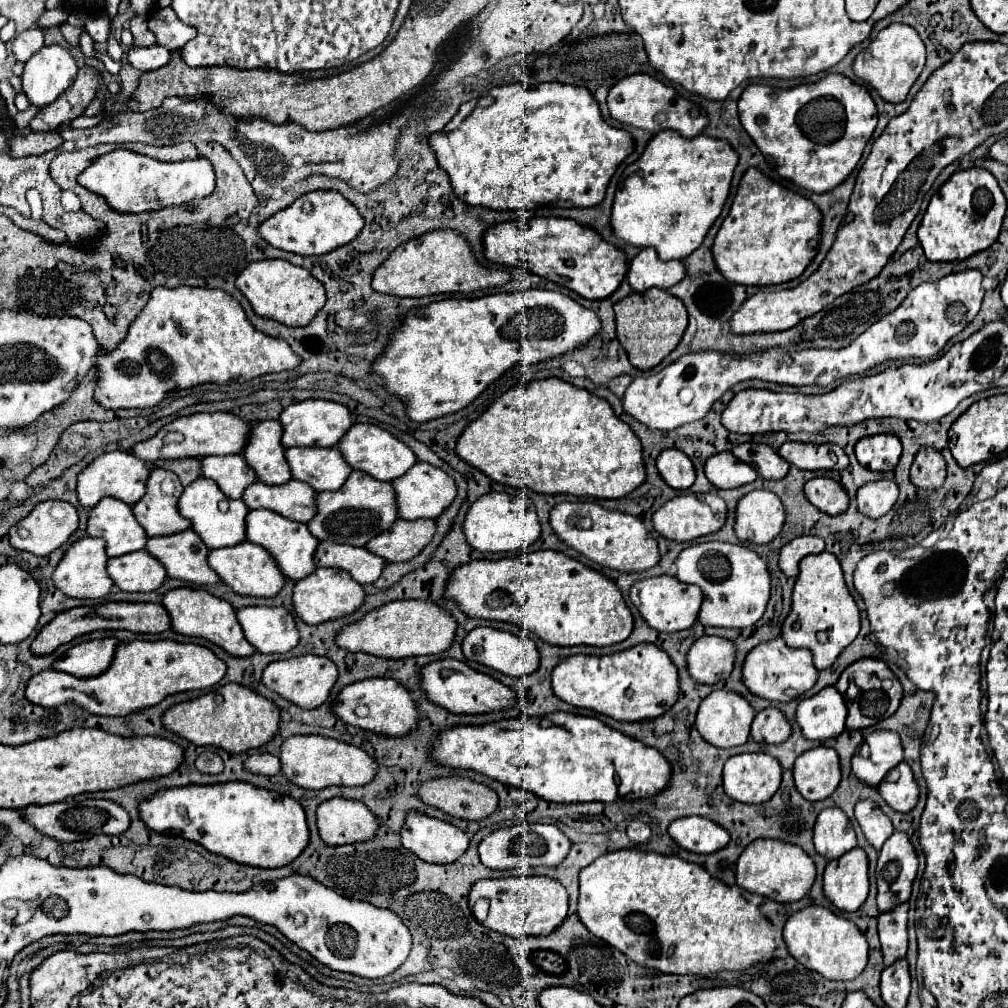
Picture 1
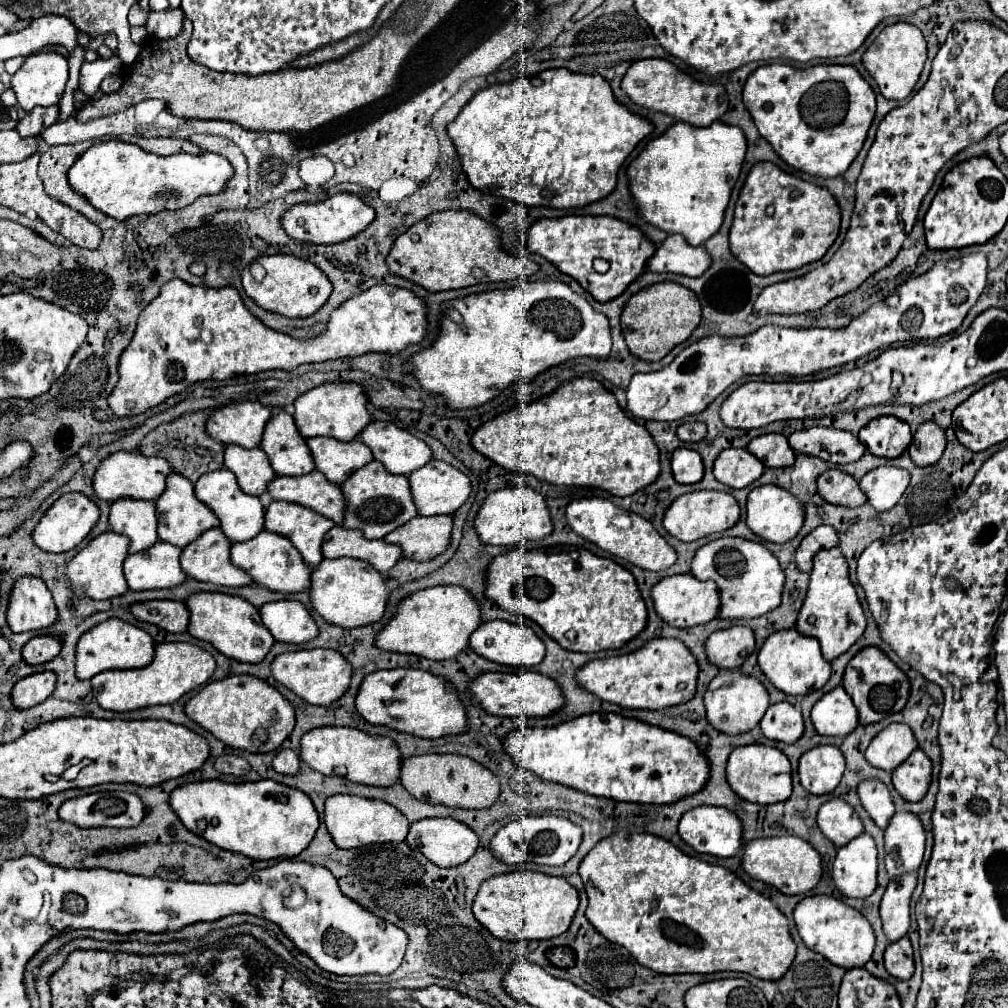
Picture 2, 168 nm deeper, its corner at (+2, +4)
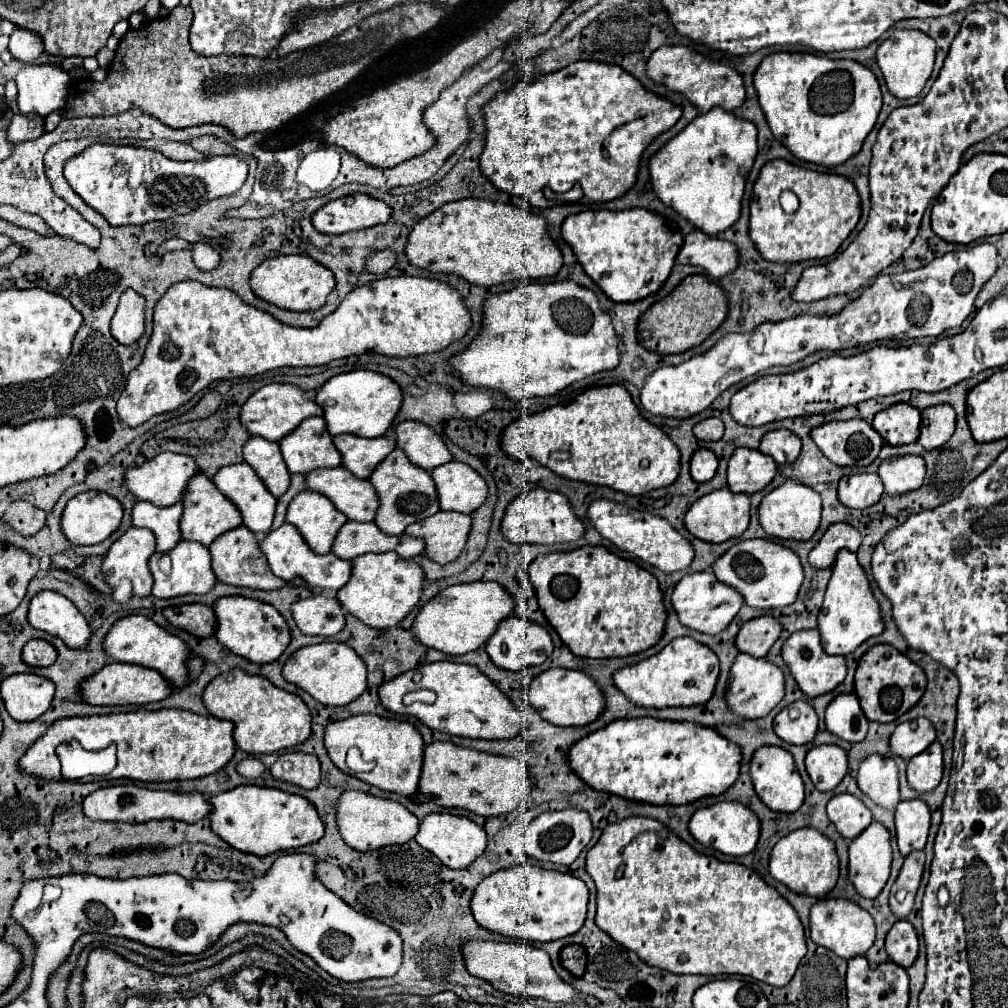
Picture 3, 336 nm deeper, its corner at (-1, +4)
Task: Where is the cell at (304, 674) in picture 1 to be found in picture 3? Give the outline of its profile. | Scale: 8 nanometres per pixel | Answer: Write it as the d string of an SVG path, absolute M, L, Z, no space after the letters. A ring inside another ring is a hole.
M318 643L294 651L288 657L282 675L288 683L304 689L322 705L348 705L350 701L358 699L368 687L364 661L356 655L352 647L344 643Z

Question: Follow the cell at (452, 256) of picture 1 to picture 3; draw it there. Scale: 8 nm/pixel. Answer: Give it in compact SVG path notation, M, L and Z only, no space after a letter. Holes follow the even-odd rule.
M462 199L446 203L436 209L422 221L418 221L408 235L406 243L406 259L410 265L430 271L430 273L454 273L464 281L480 287L492 287L508 281L516 281L522 277L538 279L552 277L562 267L562 255L554 241L546 233L546 219L534 213L526 213L520 207L512 207L506 203L494 203L484 199Z

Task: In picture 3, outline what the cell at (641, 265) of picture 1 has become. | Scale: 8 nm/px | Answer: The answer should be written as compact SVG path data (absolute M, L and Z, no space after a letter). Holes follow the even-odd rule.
M692 231L684 237L676 263L702 267L712 279L718 279L736 267L736 249L728 241L704 235L702 231Z

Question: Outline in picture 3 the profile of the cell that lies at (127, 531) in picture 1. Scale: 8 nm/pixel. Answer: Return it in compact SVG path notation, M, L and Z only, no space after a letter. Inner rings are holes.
M138 501L132 507L132 525L150 529L156 537L156 551L164 553L174 547L174 543L180 541L180 503L170 507L158 507L152 503Z

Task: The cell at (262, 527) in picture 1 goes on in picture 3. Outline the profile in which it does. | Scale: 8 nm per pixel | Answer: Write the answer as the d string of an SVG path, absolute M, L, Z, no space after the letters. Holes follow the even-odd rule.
M312 491L298 493L286 509L286 523L294 525L308 547L318 555L326 555L330 551L336 531L346 521L348 519L332 505L328 497Z

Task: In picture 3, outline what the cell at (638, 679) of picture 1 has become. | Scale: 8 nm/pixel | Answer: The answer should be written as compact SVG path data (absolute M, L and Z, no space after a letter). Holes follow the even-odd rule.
M678 637L668 643L660 653L618 669L612 673L614 685L638 707L690 707L702 705L712 697L718 679L718 659L702 643L692 637Z

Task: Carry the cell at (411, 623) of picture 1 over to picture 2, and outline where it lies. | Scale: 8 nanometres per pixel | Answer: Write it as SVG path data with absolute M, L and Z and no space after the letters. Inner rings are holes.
M441 585L417 591L401 601L397 615L377 635L375 645L385 651L413 653L427 659L453 659L469 647L471 633L481 625L481 605L475 597L459 585Z

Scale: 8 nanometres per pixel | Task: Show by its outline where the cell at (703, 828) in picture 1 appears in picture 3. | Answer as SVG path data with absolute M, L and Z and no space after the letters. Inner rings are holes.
M716 803L710 807L702 807L698 809L688 825L692 837L702 843L704 847L714 847L716 851L724 853L724 855L732 855L732 857L740 857L750 853L756 847L758 841L758 833L760 833L760 821L756 819L756 815L752 811L748 811L748 807L740 805L740 803Z

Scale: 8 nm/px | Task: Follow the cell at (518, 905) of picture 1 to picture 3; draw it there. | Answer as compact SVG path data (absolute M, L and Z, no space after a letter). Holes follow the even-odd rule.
M528 863L486 877L476 887L472 899L472 913L478 925L508 939L528 941L556 941L574 935L586 919L586 907L588 887L584 881L568 873L548 871Z

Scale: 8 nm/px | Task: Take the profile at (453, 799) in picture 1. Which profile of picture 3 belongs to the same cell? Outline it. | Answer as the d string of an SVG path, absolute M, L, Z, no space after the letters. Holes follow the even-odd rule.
M450 741L432 743L424 749L424 763L418 791L440 807L460 807L476 815L494 817L510 813L530 795L530 779L524 763L510 757L496 757L482 751L456 747Z

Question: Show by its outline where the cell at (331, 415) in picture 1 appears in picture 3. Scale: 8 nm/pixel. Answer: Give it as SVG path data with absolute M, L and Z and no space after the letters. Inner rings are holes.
M350 371L350 373L330 377L316 391L314 401L324 411L326 429L330 435L350 433L358 437L380 437L390 429L392 419L400 409L400 387L396 387L392 379L380 373Z

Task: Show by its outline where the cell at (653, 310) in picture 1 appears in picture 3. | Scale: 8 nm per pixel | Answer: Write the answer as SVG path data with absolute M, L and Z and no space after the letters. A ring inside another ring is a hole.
M702 275L686 277L670 295L656 301L638 321L638 343L644 345L652 353L670 355L684 353L690 347L700 345L722 321L728 313L724 291L716 287L716 283L706 281Z

